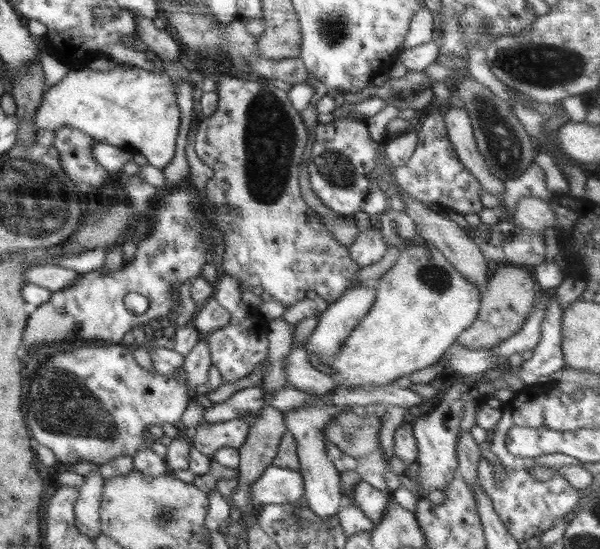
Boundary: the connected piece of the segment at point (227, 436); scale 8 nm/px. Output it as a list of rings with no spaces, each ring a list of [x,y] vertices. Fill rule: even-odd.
[[[230,419],[215,423],[200,423],[193,443],[196,449],[209,458],[221,447],[240,449],[246,442],[249,428],[243,420]]]

